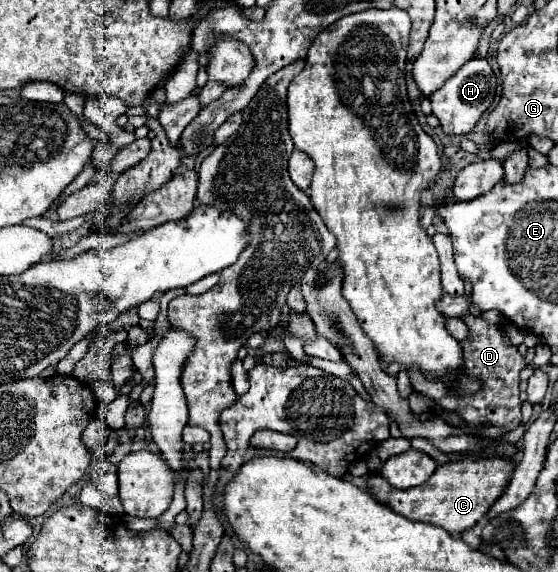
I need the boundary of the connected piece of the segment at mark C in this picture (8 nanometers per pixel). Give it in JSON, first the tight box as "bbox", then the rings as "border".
{"bbox":[366,456,514,536],"border":[[[496,456],[482,458],[482,460],[462,458],[462,460],[440,464],[432,474],[432,478],[416,488],[398,490],[390,486],[380,474],[368,474],[366,486],[370,496],[374,496],[380,504],[388,506],[396,514],[402,514],[408,520],[422,520],[426,524],[440,526],[448,530],[452,536],[460,536],[464,530],[474,528],[486,516],[490,506],[504,492],[504,486],[512,476],[512,470],[514,470],[514,462]]]}

